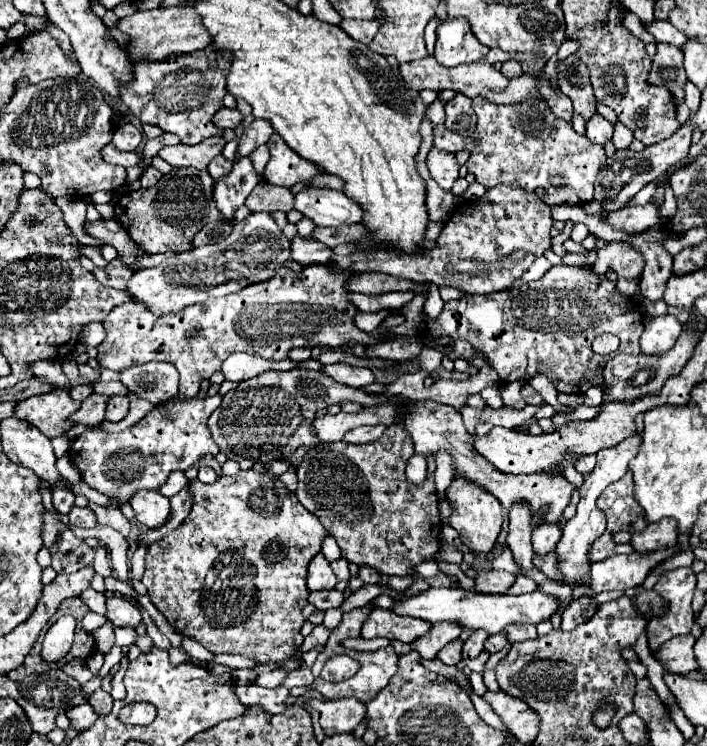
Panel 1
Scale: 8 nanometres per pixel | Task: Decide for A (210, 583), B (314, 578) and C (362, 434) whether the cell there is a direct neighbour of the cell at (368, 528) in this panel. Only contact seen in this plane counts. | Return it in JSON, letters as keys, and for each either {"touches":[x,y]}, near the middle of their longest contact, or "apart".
{"A":{"touches":[312,513]},"B":"apart","C":{"touches":[364,443]}}

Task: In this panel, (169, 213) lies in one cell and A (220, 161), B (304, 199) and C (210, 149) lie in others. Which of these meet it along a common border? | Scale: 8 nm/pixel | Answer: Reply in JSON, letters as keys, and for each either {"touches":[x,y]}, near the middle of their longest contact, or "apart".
{"A":{"touches":[210,175]},"B":"apart","C":{"touches":[190,166]}}

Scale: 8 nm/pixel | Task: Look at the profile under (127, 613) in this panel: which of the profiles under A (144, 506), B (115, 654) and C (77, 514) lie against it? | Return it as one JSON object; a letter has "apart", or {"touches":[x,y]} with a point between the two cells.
{"A":"apart","B":"apart","C":"apart"}

